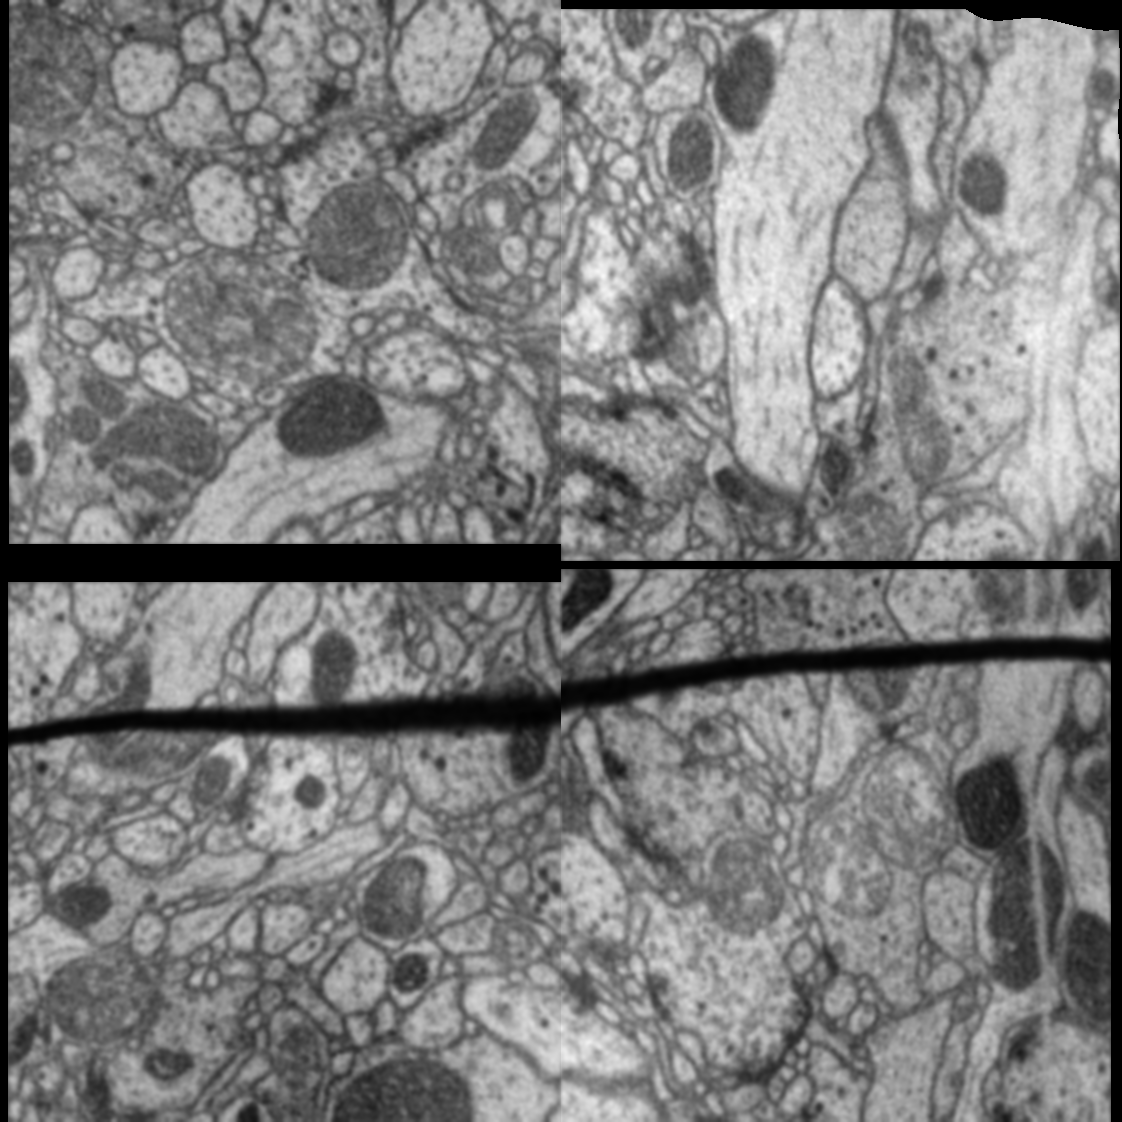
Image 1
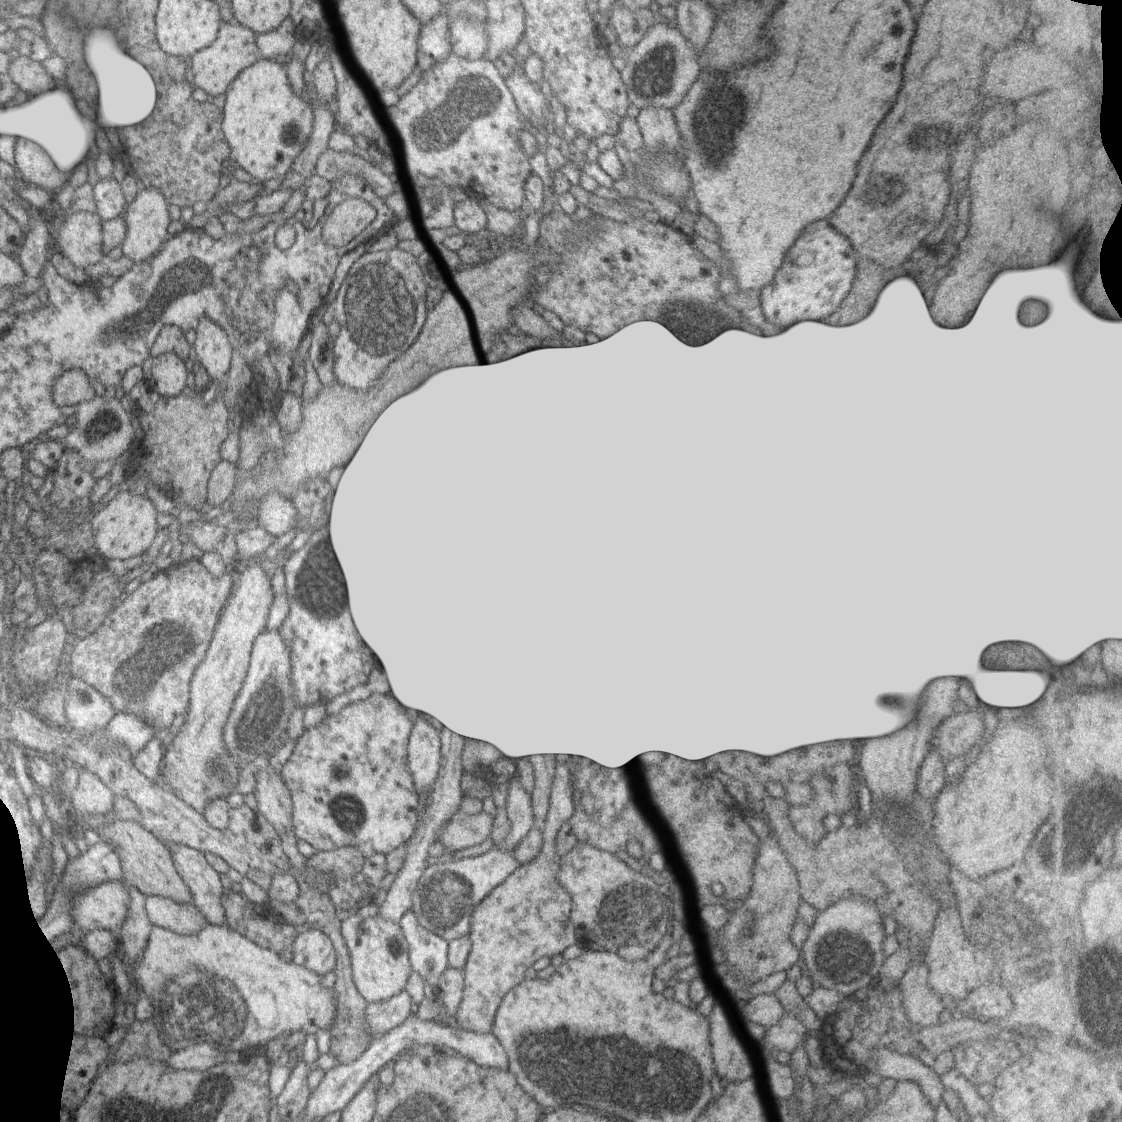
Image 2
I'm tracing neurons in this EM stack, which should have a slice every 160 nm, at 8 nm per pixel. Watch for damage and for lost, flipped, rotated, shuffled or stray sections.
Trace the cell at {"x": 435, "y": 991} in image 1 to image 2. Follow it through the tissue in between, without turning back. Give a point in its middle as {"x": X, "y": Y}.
{"x": 526, "y": 917}

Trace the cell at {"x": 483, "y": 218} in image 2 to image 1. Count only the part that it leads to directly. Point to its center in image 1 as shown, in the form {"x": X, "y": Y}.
{"x": 513, "y": 253}

